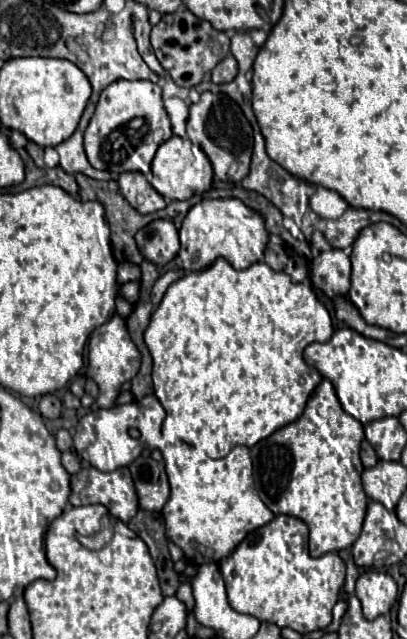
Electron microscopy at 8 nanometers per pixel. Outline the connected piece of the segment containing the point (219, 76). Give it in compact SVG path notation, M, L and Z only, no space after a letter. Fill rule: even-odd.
M226 55L214 69L212 69L212 83L228 83L236 77L236 59L232 55Z

